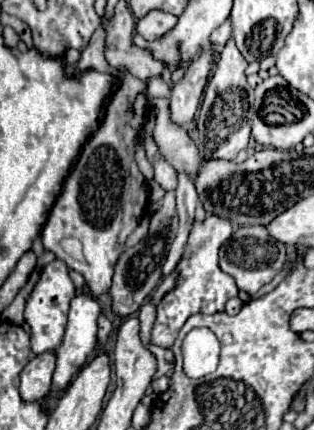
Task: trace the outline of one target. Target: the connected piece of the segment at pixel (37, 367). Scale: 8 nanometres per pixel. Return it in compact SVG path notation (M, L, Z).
M49 353L37 355L25 365L25 369L21 371L21 387L19 387L23 401L33 403L49 393L53 367L55 367L55 355Z

